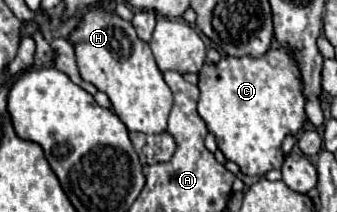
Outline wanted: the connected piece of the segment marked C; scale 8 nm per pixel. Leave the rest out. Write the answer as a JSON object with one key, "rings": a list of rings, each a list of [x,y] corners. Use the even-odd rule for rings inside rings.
{"rings":[[[288,47],[270,49],[262,57],[230,57],[224,55],[218,63],[204,63],[200,69],[198,89],[198,115],[204,119],[208,131],[216,137],[218,149],[224,153],[228,161],[234,161],[244,175],[260,175],[270,169],[280,169],[282,165],[282,141],[288,135],[298,135],[306,117],[306,97],[304,97],[304,83],[300,75],[300,67],[296,63],[296,55],[290,55]]]}

